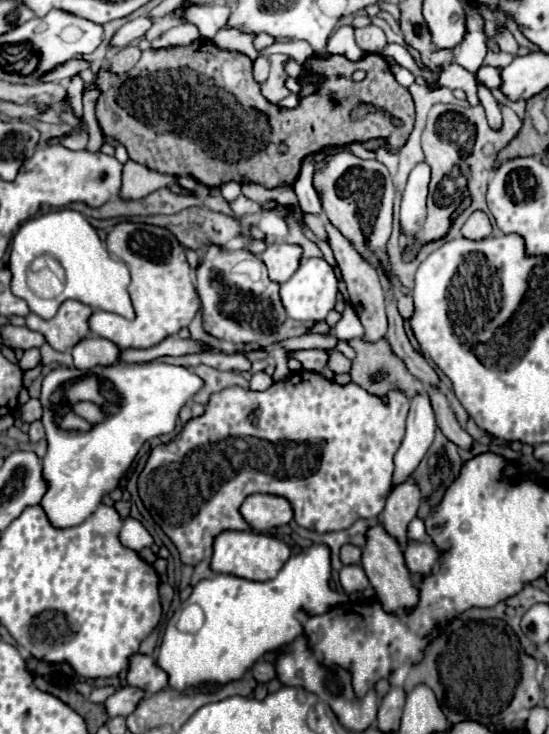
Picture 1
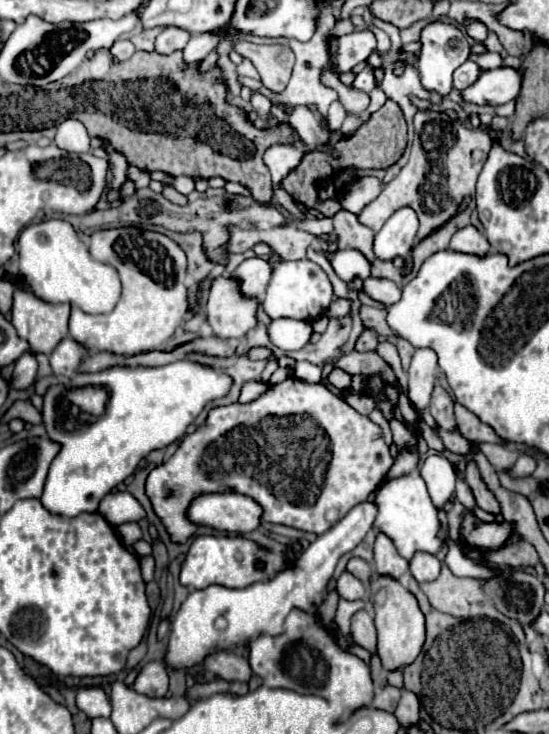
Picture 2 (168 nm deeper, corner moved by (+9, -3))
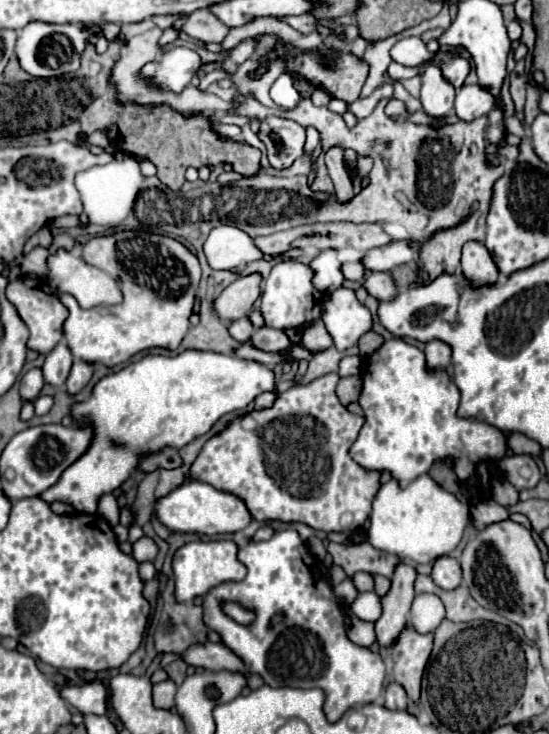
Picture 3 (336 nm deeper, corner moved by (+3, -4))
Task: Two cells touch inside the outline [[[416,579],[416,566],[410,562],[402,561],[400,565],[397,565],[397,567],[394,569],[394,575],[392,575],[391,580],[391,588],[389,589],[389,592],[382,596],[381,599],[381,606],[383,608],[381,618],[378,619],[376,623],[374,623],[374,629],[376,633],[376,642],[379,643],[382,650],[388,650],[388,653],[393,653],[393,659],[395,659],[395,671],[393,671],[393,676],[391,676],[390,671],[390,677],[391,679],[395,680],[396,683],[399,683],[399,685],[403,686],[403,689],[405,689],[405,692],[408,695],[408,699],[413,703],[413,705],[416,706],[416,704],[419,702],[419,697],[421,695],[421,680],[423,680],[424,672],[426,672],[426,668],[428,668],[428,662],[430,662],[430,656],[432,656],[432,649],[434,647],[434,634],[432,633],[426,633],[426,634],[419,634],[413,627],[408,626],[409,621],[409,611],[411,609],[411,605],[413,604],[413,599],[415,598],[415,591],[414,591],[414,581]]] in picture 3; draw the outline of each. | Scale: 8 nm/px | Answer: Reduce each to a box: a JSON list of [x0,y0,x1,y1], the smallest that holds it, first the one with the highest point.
[[374,561,416,650],[388,626,434,706]]

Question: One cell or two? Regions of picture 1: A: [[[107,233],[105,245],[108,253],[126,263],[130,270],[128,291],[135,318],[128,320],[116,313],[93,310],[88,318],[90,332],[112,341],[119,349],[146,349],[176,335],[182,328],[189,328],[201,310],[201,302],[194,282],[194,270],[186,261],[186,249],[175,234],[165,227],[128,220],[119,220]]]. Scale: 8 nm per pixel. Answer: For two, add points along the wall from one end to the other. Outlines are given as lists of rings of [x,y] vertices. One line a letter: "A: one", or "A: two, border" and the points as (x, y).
A: one

